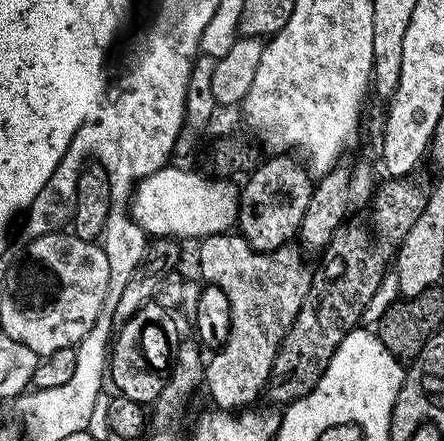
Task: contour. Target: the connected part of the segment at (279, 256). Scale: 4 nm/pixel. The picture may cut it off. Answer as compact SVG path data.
M222 233L207 235L200 240L197 251L197 267L205 278L206 284L223 289L227 293L227 301L231 305L231 329L225 344L208 356L205 364L204 386L209 386L209 395L216 406L223 411L240 412L248 408L269 386L269 376L273 373L273 362L277 356L279 345L291 329L299 309L303 305L303 297L307 297L307 289L314 279L314 272L309 272L305 259L301 256L302 248L297 245L286 245L277 251L256 251L240 233Z

